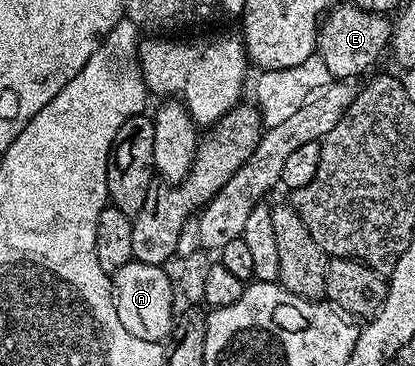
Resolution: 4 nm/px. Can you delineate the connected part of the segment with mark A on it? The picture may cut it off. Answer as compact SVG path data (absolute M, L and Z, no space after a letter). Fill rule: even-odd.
M130 262L122 265L112 276L112 300L118 309L118 321L126 333L142 337L142 341L160 343L167 340L174 330L174 311L172 299L174 288L171 274L163 266Z

